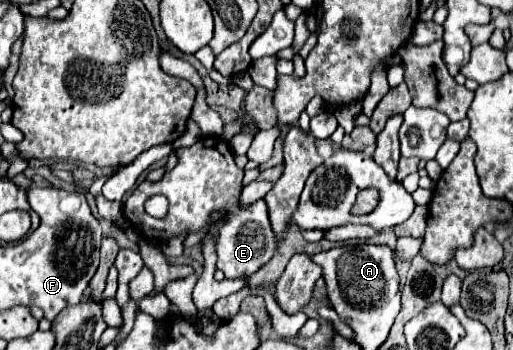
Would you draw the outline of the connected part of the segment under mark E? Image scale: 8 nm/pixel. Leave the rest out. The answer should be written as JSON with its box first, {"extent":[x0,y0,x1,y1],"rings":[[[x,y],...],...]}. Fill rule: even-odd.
{"extent":[125,136,277,280],"rings":[[[203,136],[193,146],[177,148],[177,160],[180,160],[180,163],[173,170],[165,172],[159,182],[145,180],[133,190],[133,194],[125,202],[125,218],[139,228],[143,238],[153,242],[167,242],[169,238],[179,234],[207,230],[205,236],[213,236],[215,242],[217,268],[225,274],[225,278],[235,280],[255,274],[263,264],[273,258],[277,250],[277,240],[269,226],[267,206],[263,198],[249,206],[241,206],[243,170],[235,164],[223,164],[224,160],[233,160],[233,152],[227,140]],[[155,194],[163,194],[169,200],[169,212],[165,218],[153,218],[145,212],[145,202]],[[213,212],[221,212],[221,218],[211,222]]]}

